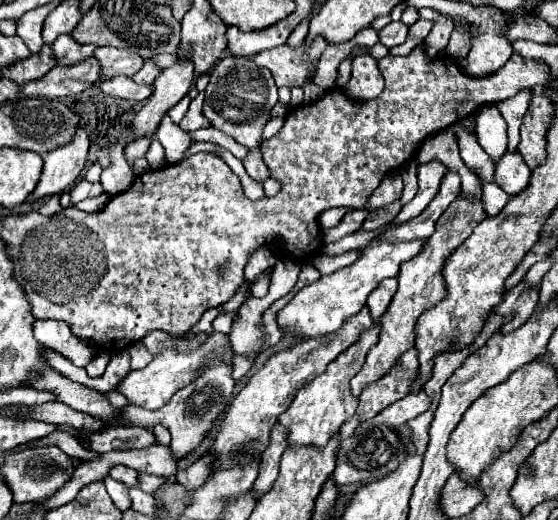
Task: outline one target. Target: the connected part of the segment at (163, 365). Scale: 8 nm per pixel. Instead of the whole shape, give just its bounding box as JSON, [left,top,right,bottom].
[118,335,232,409]

